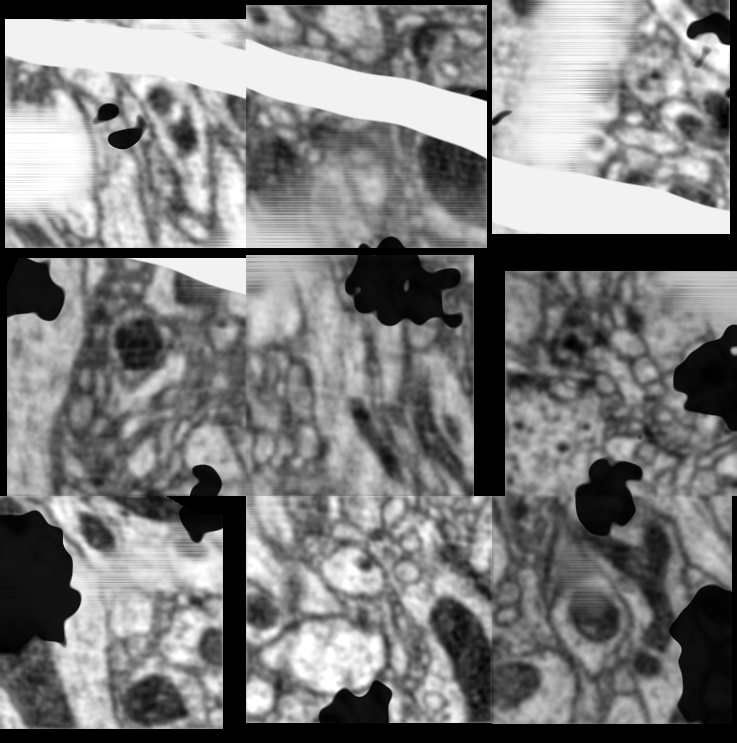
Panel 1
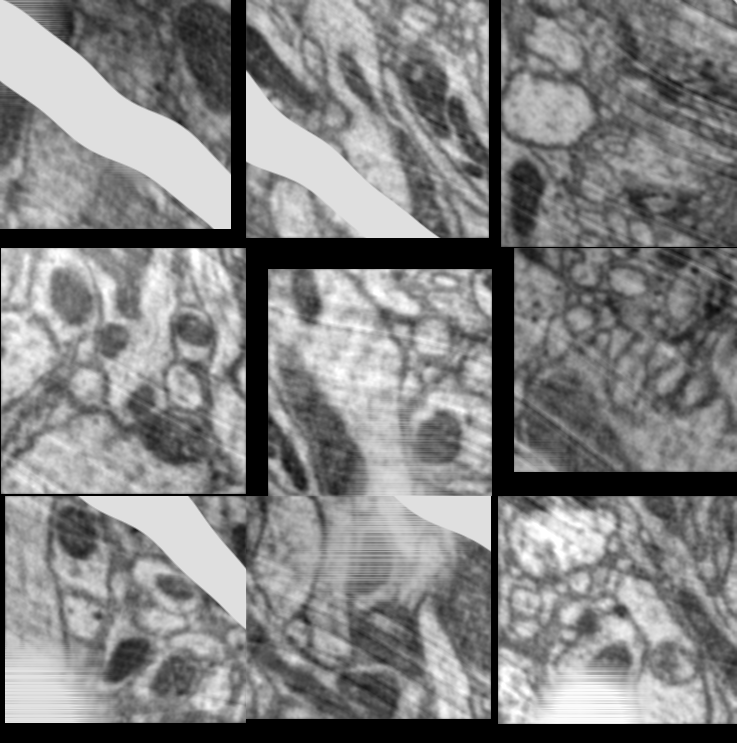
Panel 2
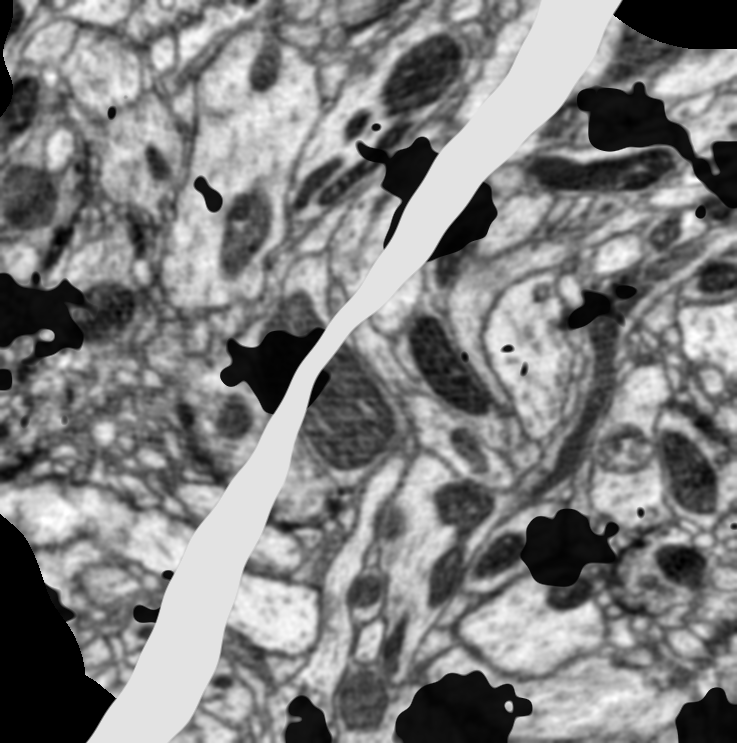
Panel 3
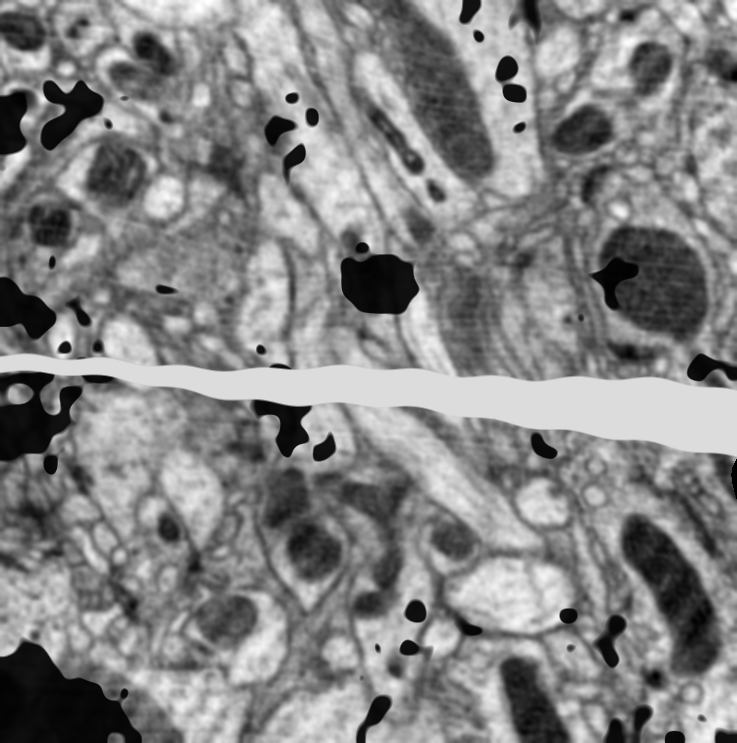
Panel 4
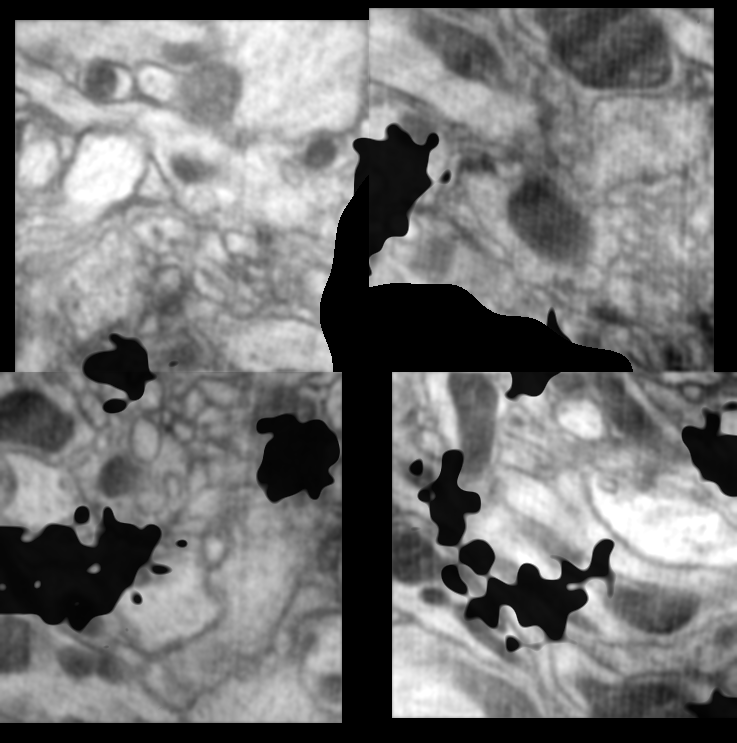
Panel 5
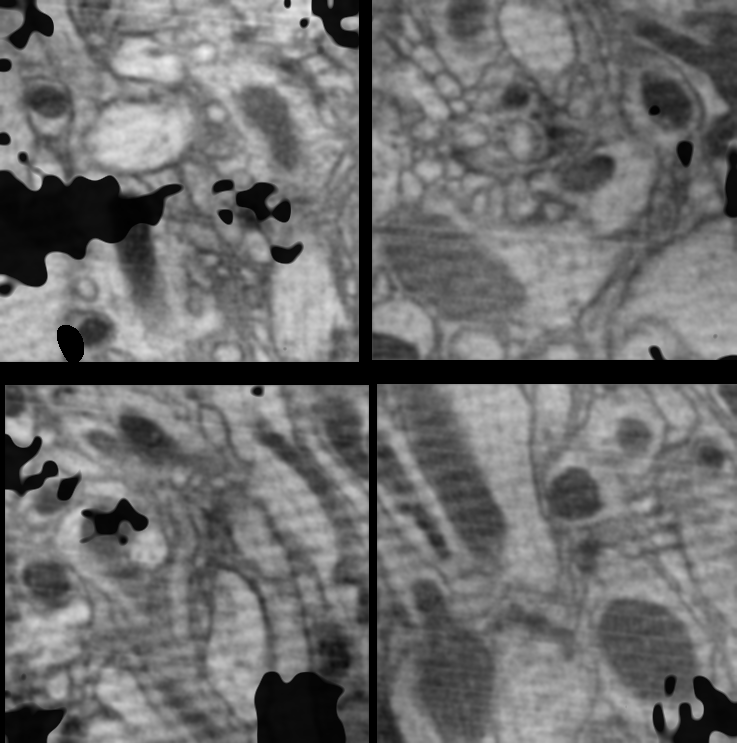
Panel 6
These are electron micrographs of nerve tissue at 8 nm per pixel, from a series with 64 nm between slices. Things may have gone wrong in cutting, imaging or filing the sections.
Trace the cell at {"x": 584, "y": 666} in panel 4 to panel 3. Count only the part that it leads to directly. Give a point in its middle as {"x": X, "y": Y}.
{"x": 281, "y": 669}

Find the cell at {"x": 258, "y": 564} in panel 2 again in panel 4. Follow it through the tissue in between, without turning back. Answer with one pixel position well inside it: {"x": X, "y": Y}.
{"x": 263, "y": 318}

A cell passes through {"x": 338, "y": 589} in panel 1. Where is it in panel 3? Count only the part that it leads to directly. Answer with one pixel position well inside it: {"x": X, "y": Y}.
{"x": 277, "y": 548}

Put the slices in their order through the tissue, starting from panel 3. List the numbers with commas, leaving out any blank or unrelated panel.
3, 5, 2, 6, 1, 4

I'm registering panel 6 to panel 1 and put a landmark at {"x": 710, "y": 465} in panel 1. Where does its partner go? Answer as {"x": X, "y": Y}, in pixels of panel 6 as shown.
{"x": 524, "y": 182}

